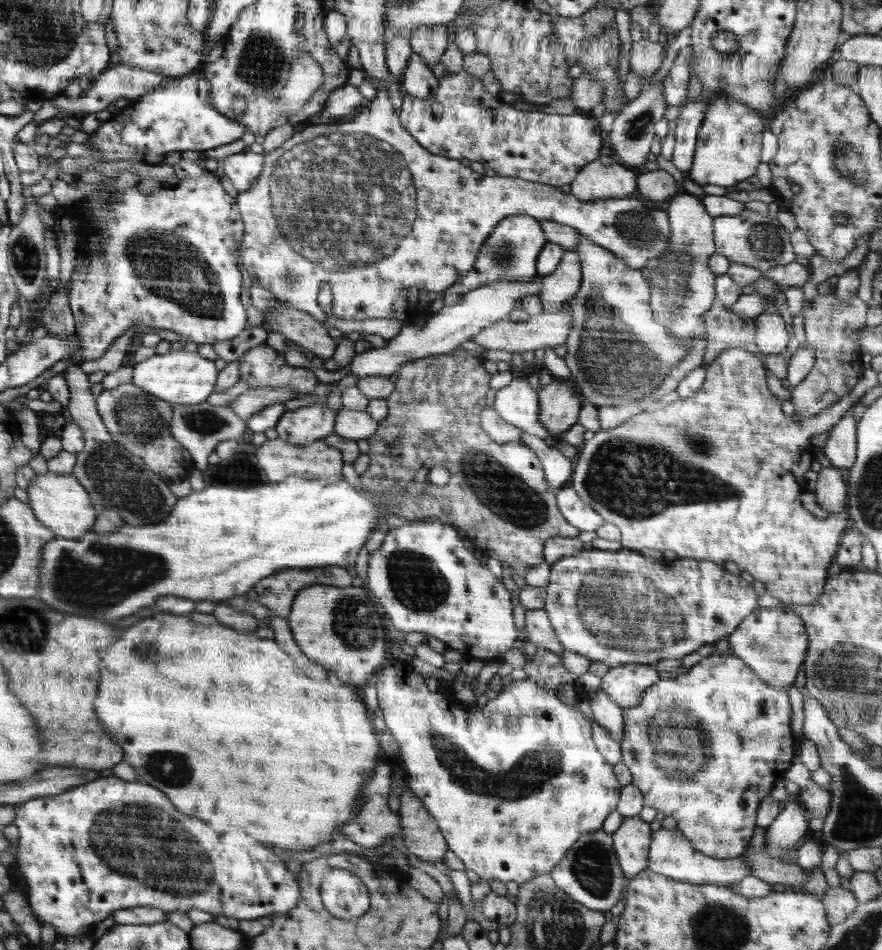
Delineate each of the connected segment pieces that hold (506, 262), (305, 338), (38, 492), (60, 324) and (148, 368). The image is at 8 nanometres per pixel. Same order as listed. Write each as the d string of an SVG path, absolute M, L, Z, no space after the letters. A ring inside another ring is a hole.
M511 215L503 219L501 223L490 233L490 244L482 248L482 256L478 256L478 268L470 272L460 282L455 283L445 295L441 297L442 304L449 307L456 304L468 291L474 291L480 286L494 284L496 282L530 282L534 276L538 276L537 260L540 258L542 248L549 242L545 236L540 221L527 215Z
M278 302L280 307L264 320L270 332L283 334L286 339L308 349L322 360L332 359L337 341L328 334L328 326L309 312L292 308L287 302Z
M55 472L36 473L28 486L29 507L36 513L37 519L45 524L56 536L65 539L77 539L90 531L97 520L96 506L92 503L88 490L80 481L70 475Z
M58 288L43 309L42 324L56 339L70 339L75 334L75 320L69 307L67 291Z
M190 346L190 350L178 350L178 352L170 350L167 354L155 354L142 362L137 362L133 366L131 382L160 400L191 405L204 402L213 394L219 374L214 360L200 358L198 351Z

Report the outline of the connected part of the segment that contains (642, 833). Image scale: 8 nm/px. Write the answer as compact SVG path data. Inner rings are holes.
M630 816L613 833L613 847L623 875L628 880L647 868L652 828L640 816Z

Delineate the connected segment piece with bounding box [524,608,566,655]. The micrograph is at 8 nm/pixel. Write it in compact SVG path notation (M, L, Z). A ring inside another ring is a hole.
M525 609L525 632L526 641L532 642L534 646L544 647L550 652L561 654L566 648L557 636L552 621L543 609Z

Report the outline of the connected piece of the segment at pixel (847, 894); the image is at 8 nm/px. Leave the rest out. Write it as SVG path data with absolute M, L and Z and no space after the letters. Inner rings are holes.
M845 884L838 887L829 886L822 901L831 927L842 924L859 904Z

